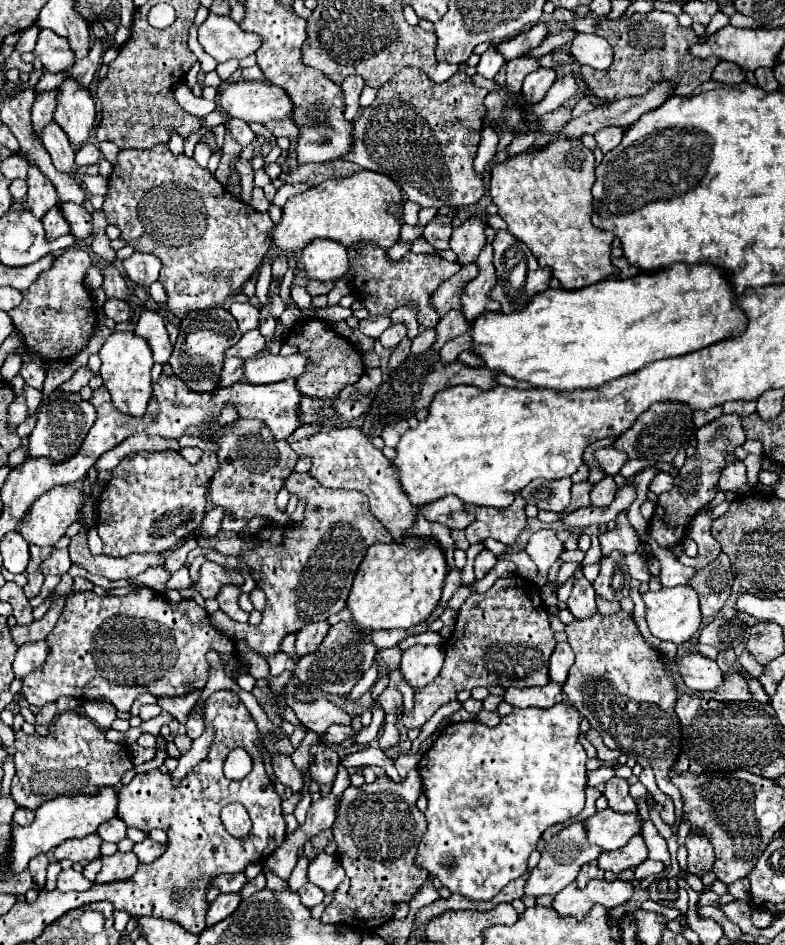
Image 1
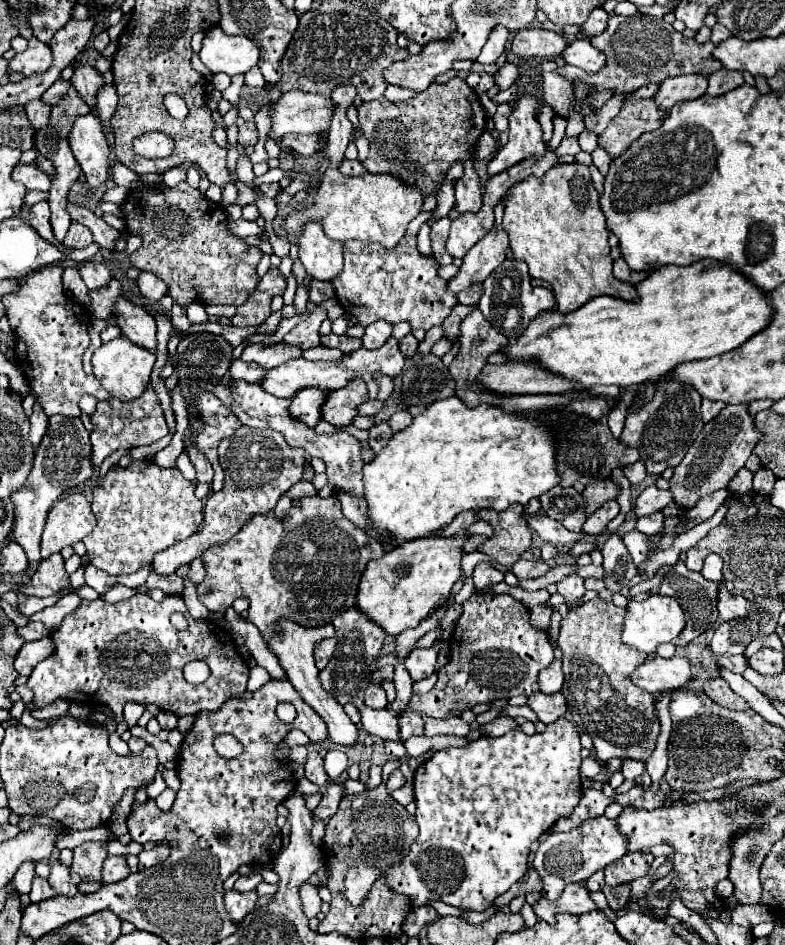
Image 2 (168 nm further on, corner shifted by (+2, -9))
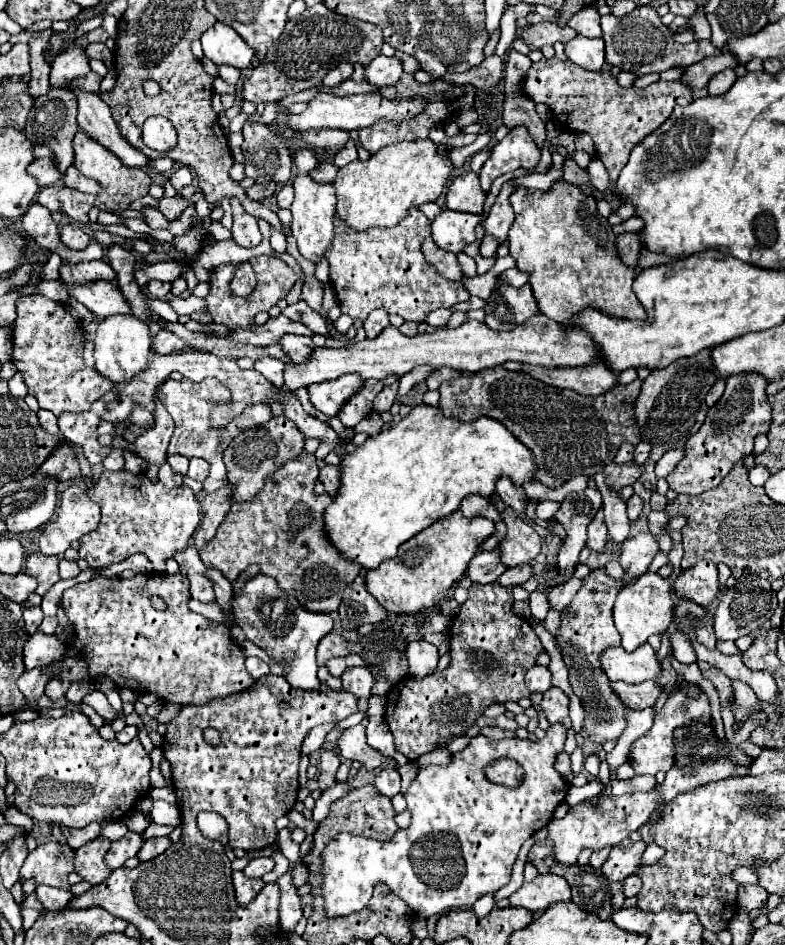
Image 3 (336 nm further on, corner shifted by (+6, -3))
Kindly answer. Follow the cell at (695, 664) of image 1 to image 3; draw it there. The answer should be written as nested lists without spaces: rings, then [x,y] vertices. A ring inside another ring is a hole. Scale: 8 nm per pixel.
[[[646,642],[640,648],[636,648],[634,652],[626,652],[624,648],[610,648],[602,654],[602,668],[606,670],[610,680],[622,680],[622,682],[630,682],[630,684],[640,684],[646,680],[658,680],[662,676],[662,664],[658,660],[658,654],[654,652],[654,648]]]

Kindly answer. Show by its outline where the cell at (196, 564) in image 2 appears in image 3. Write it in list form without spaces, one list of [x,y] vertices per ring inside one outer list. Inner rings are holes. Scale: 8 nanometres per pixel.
[[[224,486],[222,490],[216,490],[212,494],[202,490],[198,494],[198,502],[202,504],[202,522],[194,534],[194,548],[200,552],[202,548],[206,548],[214,540],[218,526],[222,524],[226,512],[232,506],[230,486]]]

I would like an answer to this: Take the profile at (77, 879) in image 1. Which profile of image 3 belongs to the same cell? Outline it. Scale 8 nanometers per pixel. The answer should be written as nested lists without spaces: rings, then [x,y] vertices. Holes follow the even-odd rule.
[[[46,842],[36,846],[34,852],[28,854],[20,876],[24,880],[34,878],[36,884],[48,884],[48,886],[56,886],[62,890],[70,890],[70,882],[68,882],[68,874],[74,870],[74,850],[70,846],[60,846],[58,842]]]

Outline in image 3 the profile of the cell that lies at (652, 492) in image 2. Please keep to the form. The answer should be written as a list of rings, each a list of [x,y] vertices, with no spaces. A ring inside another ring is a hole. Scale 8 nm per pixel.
[[[634,494],[634,496],[628,500],[628,504],[626,504],[626,506],[628,506],[628,518],[630,518],[630,520],[636,520],[636,518],[640,516],[640,512],[642,512],[644,500],[642,500],[640,496],[636,496],[636,494]]]

